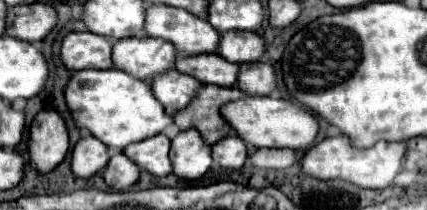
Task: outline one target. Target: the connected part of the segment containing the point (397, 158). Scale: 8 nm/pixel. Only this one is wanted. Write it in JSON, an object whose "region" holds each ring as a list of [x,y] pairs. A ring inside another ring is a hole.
{"region":[[[334,136],[334,138],[324,138],[320,144],[314,144],[302,158],[302,168],[304,172],[320,180],[342,178],[362,188],[382,190],[392,186],[394,178],[402,172],[402,164],[406,160],[406,148],[408,148],[406,142],[378,142],[372,148],[354,148],[354,144],[350,144],[350,138]]]}

